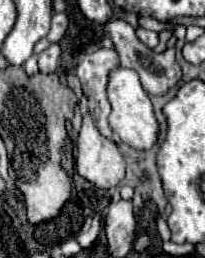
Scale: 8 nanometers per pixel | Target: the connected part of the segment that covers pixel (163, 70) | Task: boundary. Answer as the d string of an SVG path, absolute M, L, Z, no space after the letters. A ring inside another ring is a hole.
M112 18L112 20L106 24L106 28L110 30L110 38L112 38L112 42L114 42L114 48L116 48L118 54L120 54L120 66L136 70L138 76L140 76L142 88L144 88L148 94L152 94L152 96L162 96L162 94L166 94L170 88L174 88L174 86L182 80L182 68L180 68L178 62L174 60L174 54L162 56L162 54L156 54L154 50L150 50L148 46L144 46L144 44L136 38L134 28L132 28L126 20L116 20L116 18Z

